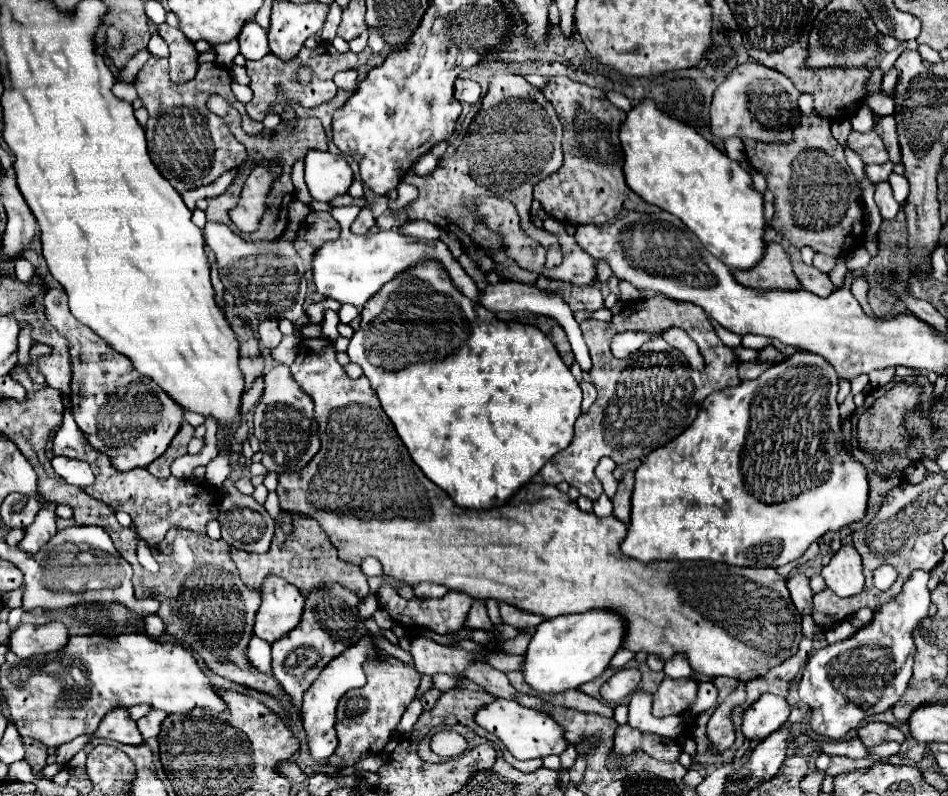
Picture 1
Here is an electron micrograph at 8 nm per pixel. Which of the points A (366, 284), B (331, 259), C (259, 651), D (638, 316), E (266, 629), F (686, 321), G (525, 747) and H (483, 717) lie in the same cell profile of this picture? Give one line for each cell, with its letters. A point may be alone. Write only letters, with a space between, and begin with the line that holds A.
A B
C
D F
E
G H

